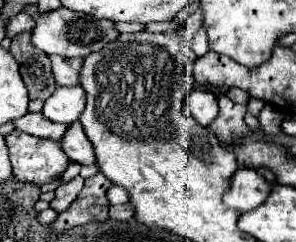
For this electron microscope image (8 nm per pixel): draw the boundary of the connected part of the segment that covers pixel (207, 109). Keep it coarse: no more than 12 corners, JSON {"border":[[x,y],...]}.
{"border":[[191,90],[189,110],[201,126],[217,118],[217,96]]}

